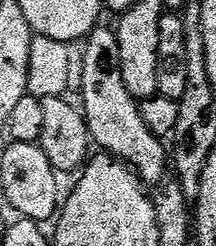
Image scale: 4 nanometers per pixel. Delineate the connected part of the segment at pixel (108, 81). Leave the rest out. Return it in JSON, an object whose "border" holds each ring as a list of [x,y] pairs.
{"border":[[[99,24],[86,35],[82,51],[82,89],[80,109],[86,115],[93,145],[111,158],[126,163],[144,184],[158,184],[168,174],[168,150],[163,139],[154,135],[144,124],[138,111],[139,99],[124,88],[120,76],[120,44],[117,33],[105,24]]]}

